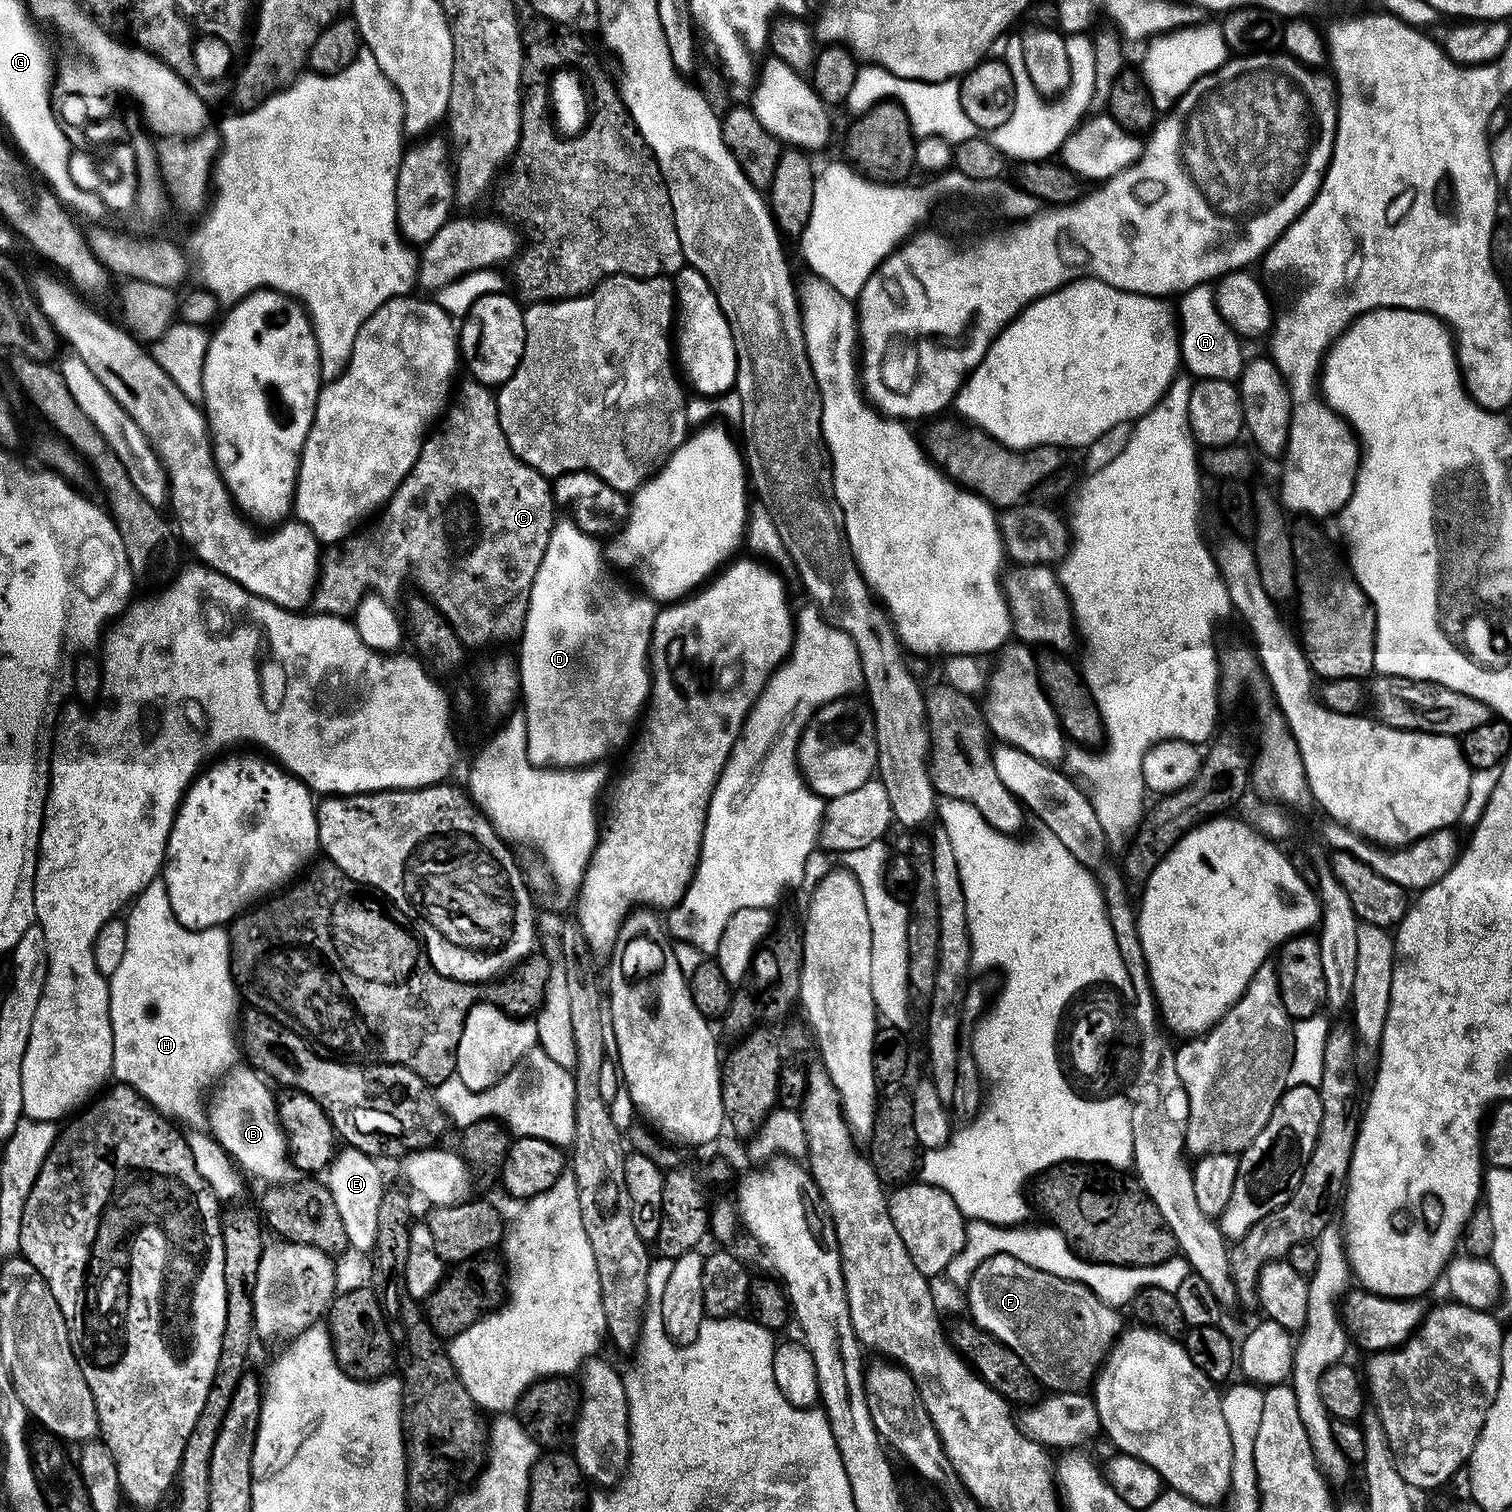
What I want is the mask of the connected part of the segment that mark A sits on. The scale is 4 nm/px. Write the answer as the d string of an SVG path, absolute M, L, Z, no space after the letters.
M1206 284L1192 287L1190 291L1183 293L1180 297L1180 304L1176 306L1176 317L1178 321L1178 331L1180 334L1180 356L1183 367L1188 368L1197 379L1209 380L1230 380L1237 381L1243 372L1246 360L1242 358L1239 341L1234 340L1234 336L1228 324L1217 310L1215 291Z

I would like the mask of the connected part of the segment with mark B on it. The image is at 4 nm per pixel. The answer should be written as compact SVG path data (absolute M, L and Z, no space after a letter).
M240 1067L225 1075L224 1089L211 1097L206 1110L207 1129L243 1173L272 1186L291 1183L296 1171L287 1155L287 1137L277 1117L275 1093L268 1090L267 1081L255 1069Z

